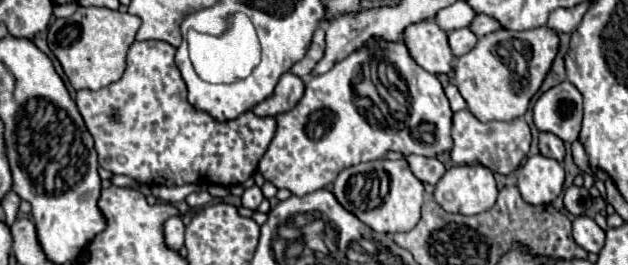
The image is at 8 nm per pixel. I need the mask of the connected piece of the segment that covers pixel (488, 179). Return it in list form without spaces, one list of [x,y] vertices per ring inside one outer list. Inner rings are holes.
[[[470,164],[470,166],[452,166],[444,172],[444,176],[436,182],[434,192],[432,192],[432,200],[436,204],[440,204],[446,212],[452,214],[464,214],[464,216],[474,216],[480,212],[486,212],[494,206],[498,196],[498,188],[496,188],[496,180],[492,170],[488,170],[482,164]]]

